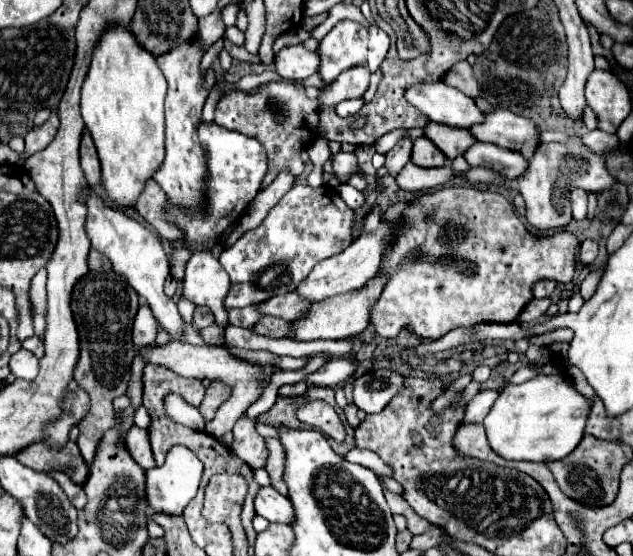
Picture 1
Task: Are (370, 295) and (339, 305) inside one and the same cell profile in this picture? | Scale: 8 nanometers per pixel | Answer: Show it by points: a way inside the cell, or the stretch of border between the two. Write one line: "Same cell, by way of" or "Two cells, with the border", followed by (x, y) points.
Same cell, by way of (355, 303)

